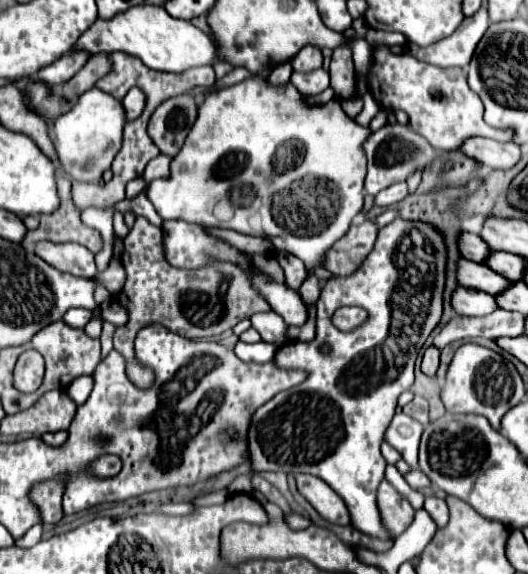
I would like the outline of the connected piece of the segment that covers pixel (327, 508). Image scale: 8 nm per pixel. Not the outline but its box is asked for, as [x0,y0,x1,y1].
[296,473,350,525]

